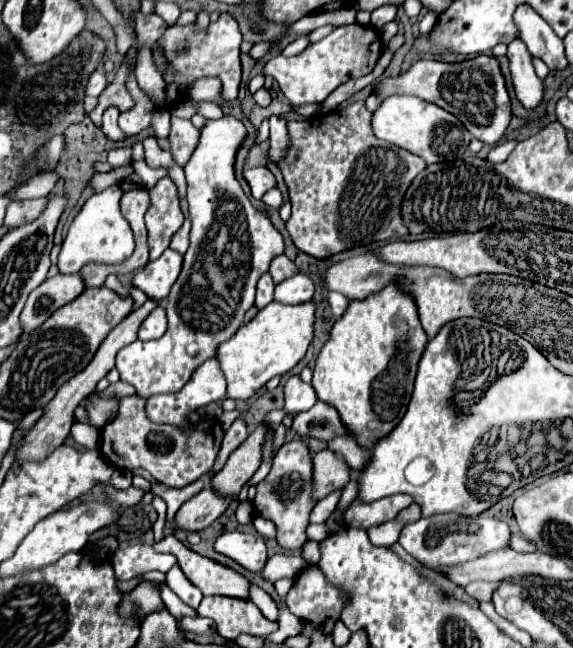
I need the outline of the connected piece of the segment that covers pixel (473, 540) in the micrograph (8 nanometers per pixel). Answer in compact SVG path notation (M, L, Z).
M441 513L427 519L419 519L401 529L399 543L407 553L411 553L419 563L437 569L437 567L453 567L465 565L467 561L475 561L481 555L491 551L509 549L511 545L511 529L505 521L487 519L487 517L461 517L457 513Z

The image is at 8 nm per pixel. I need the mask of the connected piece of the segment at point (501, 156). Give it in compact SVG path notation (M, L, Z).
M505 139L503 143L497 143L497 145L489 151L487 159L489 159L489 161L495 161L495 163L505 161L505 159L511 155L511 151L515 149L515 145L517 145L517 139Z

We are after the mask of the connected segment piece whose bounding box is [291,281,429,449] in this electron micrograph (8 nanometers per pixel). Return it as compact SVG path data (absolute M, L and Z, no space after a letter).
M399 281L387 283L385 289L365 299L349 301L347 311L333 323L329 339L321 347L315 363L313 389L321 401L317 399L311 409L297 413L291 429L301 437L313 437L325 443L333 437L353 433L361 447L371 449L373 443L387 435L405 415L417 363L421 361L427 341L415 299Z

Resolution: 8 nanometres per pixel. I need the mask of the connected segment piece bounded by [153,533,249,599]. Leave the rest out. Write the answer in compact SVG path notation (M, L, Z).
M173 533L165 535L161 541L155 541L153 549L159 553L173 553L187 579L197 585L203 595L227 595L247 599L249 581L241 573L191 551Z

